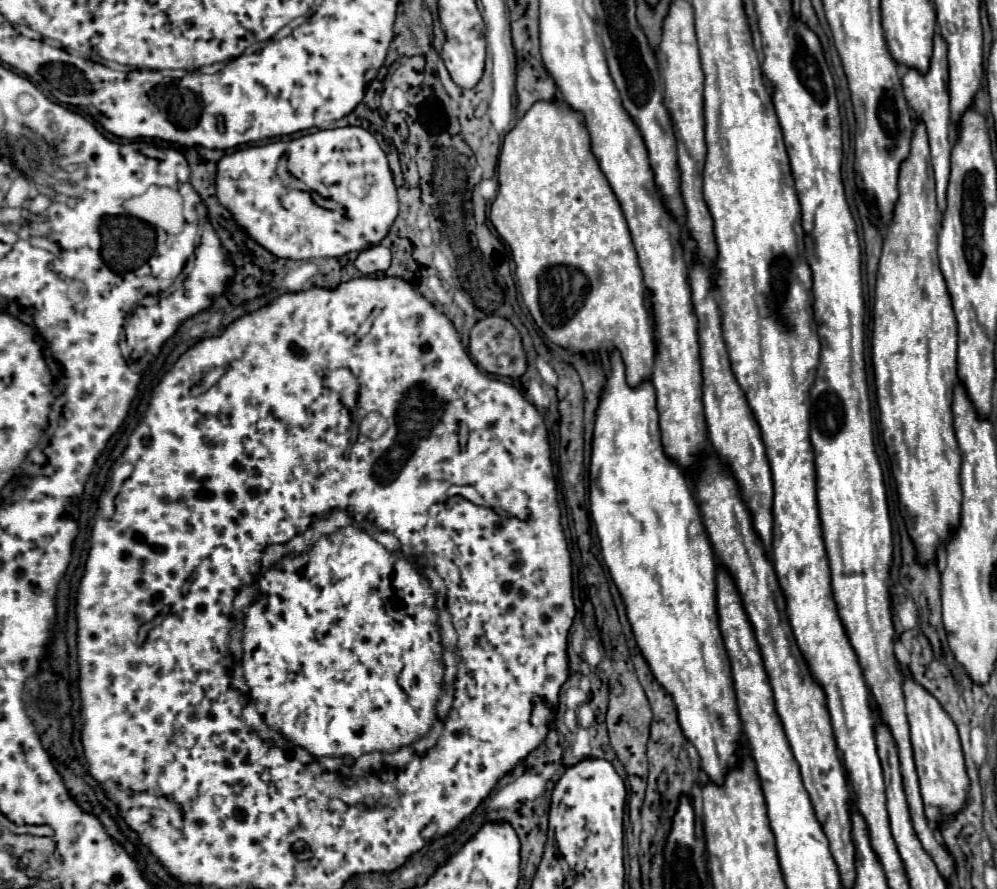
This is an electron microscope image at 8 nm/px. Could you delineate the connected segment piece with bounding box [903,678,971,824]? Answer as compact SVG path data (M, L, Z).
M905 678L903 692L907 702L913 758L915 758L915 768L919 776L921 798L925 804L925 816L931 824L939 824L939 820L947 820L947 816L955 816L955 812L959 812L959 808L967 804L967 788L971 782L967 776L961 740L949 714L915 680Z

